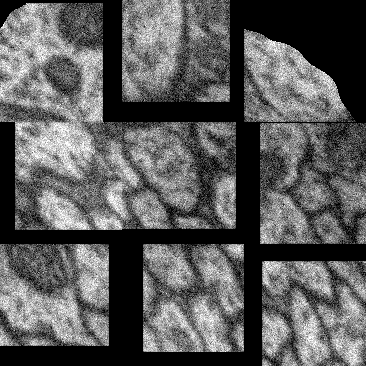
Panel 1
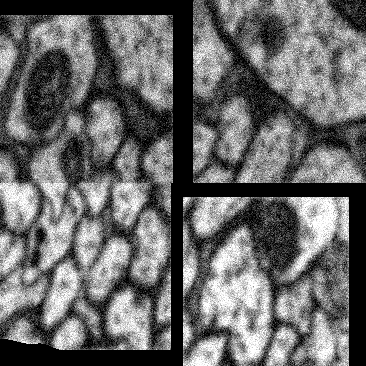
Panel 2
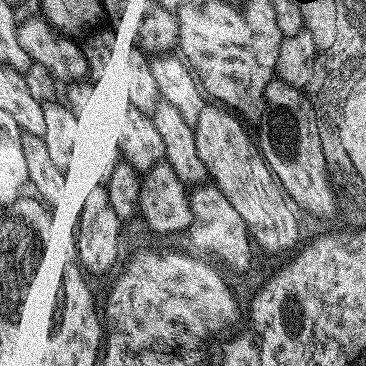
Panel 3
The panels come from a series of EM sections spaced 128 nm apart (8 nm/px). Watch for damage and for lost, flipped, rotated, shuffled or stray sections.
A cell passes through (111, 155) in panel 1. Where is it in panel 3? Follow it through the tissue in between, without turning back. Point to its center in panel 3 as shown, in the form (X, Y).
(222, 232)

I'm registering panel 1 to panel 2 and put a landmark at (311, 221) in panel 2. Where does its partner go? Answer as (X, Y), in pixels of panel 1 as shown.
(281, 133)

